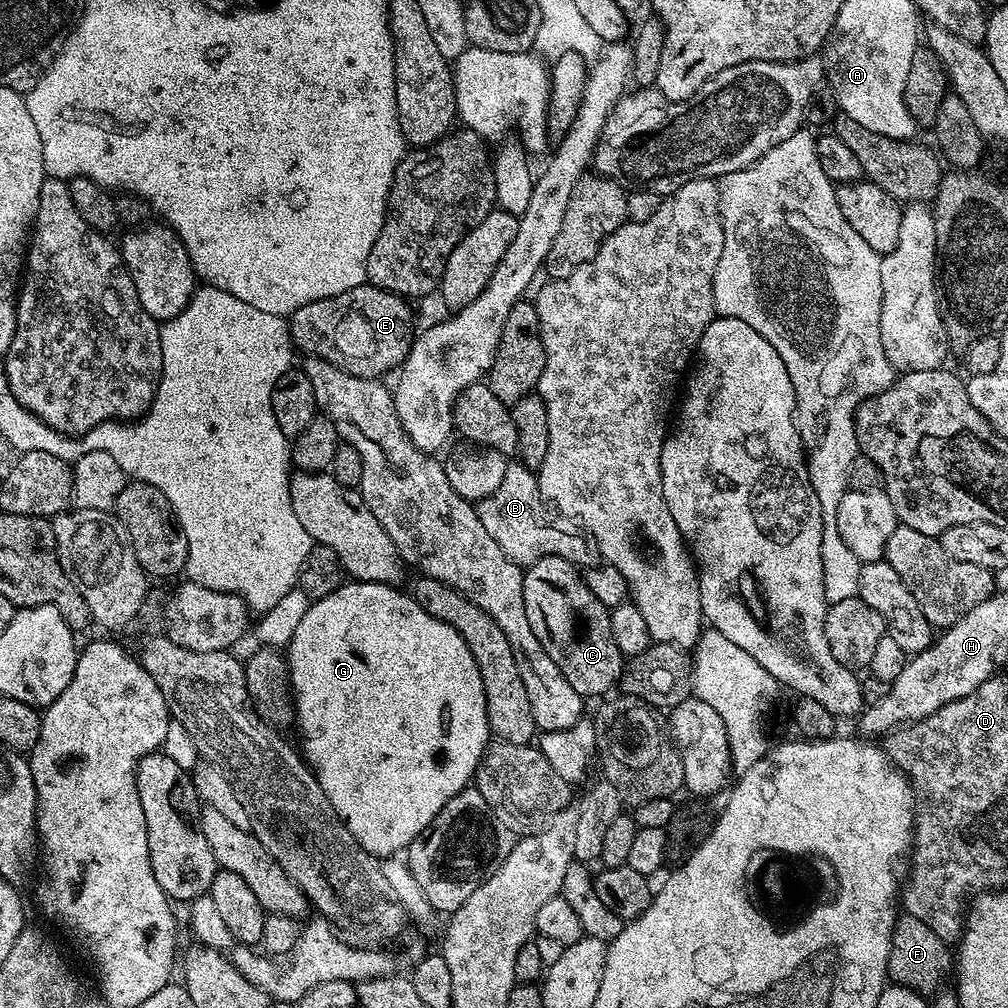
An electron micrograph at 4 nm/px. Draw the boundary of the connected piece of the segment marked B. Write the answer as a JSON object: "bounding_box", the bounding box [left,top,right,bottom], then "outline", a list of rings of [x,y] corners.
{"bounding_box":[475,462,601,570],"outline":[[[519,462],[507,465],[502,484],[475,505],[486,534],[498,542],[502,554],[514,563],[527,566],[547,556],[561,556],[581,570],[601,563],[600,552],[574,522],[562,518],[540,496],[540,482],[533,469]]]}

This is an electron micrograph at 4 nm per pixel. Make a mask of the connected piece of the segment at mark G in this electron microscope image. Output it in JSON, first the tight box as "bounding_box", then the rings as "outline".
{"bounding_box":[286,582,490,858],"outline":[[[345,582],[340,585],[338,590],[334,590],[334,594],[326,594],[326,598],[321,600],[313,600],[309,603],[306,614],[302,614],[302,618],[298,622],[298,630],[294,630],[294,638],[286,645],[286,659],[288,662],[288,675],[290,677],[290,688],[294,693],[294,716],[296,712],[296,724],[300,727],[300,736],[304,739],[304,748],[302,747],[302,755],[316,776],[316,781],[322,786],[322,790],[326,794],[326,798],[330,798],[330,806],[334,806],[334,810],[342,818],[342,822],[350,830],[350,834],[354,834],[354,838],[374,857],[392,858],[397,854],[403,853],[412,845],[414,838],[418,838],[418,834],[422,834],[426,830],[426,826],[430,826],[430,822],[434,822],[434,818],[438,814],[438,810],[442,810],[442,806],[446,806],[446,802],[450,798],[454,798],[454,794],[458,794],[463,788],[469,787],[473,783],[476,768],[480,765],[480,759],[483,758],[484,752],[488,749],[490,743],[490,729],[488,726],[488,703],[486,702],[486,690],[482,686],[482,674],[478,670],[478,662],[474,662],[474,654],[470,654],[470,646],[466,646],[466,642],[462,638],[462,634],[458,630],[454,630],[454,626],[450,626],[446,622],[442,622],[438,618],[434,618],[430,614],[426,614],[426,610],[422,610],[422,606],[418,606],[418,602],[407,592],[400,592],[399,587],[391,584],[366,584],[363,582]]]}

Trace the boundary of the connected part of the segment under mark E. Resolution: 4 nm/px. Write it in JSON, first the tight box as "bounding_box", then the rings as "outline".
{"bounding_box":[290,282,414,380],"outline":[[[367,282],[337,296],[315,300],[290,317],[293,345],[363,380],[384,378],[391,368],[399,369],[412,348],[414,331],[408,304],[405,297]]]}

